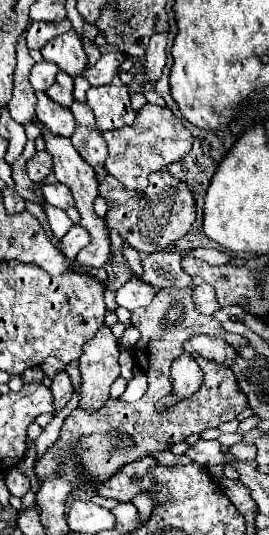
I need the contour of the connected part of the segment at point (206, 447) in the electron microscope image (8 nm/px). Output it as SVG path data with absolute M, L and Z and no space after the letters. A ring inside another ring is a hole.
M197 440L187 452L185 452L187 458L191 458L193 462L197 464L203 464L205 468L209 466L215 466L215 464L225 464L225 456L221 452L221 444L217 440Z

